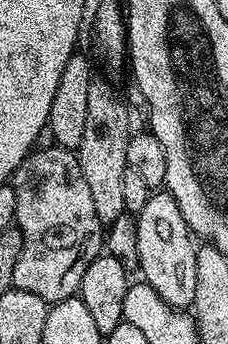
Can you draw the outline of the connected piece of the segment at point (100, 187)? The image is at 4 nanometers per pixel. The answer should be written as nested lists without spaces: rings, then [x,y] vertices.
[[[95,80],[88,92],[86,125],[75,153],[91,191],[95,214],[103,226],[113,223],[126,211],[123,204],[123,173],[128,170],[126,156],[130,133],[129,112],[124,102],[107,83]]]

